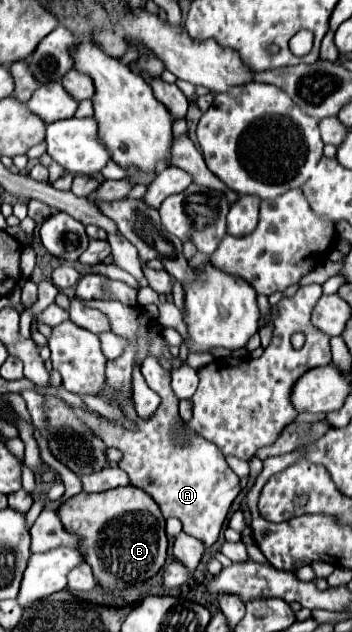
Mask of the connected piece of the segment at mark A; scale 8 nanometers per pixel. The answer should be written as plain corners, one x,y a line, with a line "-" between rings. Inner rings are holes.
147,356
143,360
141,374
145,376
147,386
161,396
161,404
153,416
141,418
133,402
125,404
122,412
120,407
106,403
101,397
87,394
80,398
89,409
96,412
83,408
71,410
83,424
89,426
89,430
93,430
93,436
105,442
105,446
121,450
123,456
119,460
119,468
129,474
131,484
151,494
153,500
161,506
165,518
179,518
183,522
183,532
199,538
209,548
219,538
227,512
241,492
239,476
229,468
221,450
217,450
217,446
213,446
211,442
205,442
203,438
193,438
189,446
177,446
169,440
169,432
165,430
181,428
181,418
177,412
179,400
171,390
171,374
163,370
163,366
153,356

